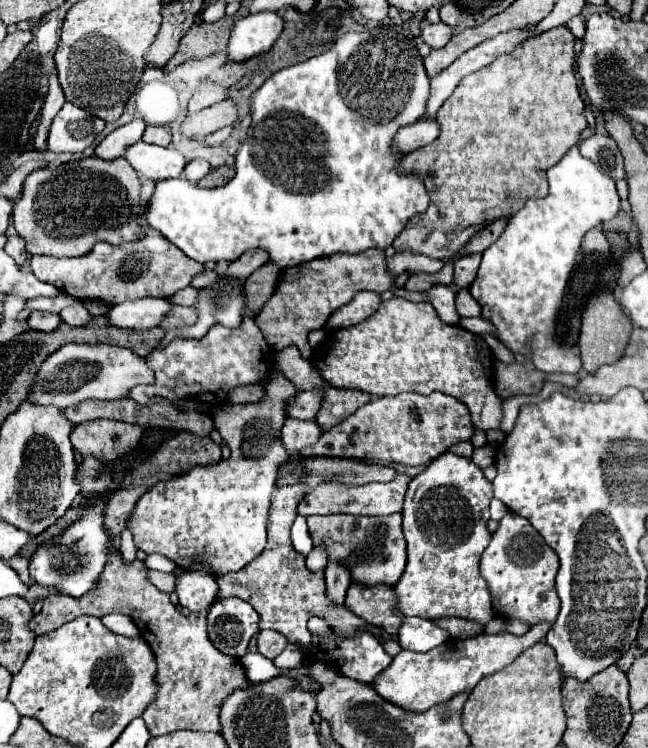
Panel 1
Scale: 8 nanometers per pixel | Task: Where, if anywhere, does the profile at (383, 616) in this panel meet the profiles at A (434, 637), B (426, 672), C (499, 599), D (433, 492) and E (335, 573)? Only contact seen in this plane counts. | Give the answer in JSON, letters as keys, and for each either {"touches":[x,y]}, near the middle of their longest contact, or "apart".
{"A":{"touches":[399,625]},"B":"apart","C":"apart","D":{"touches":[395,604]},"E":{"touches":[346,593]}}

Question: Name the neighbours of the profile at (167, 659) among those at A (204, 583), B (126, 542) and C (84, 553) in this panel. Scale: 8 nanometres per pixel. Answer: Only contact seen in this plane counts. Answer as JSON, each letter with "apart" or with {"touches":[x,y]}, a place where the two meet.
{"A":{"touches":[198,611]},"B":{"touches":[123,559]},"C":{"touches":[92,588]}}

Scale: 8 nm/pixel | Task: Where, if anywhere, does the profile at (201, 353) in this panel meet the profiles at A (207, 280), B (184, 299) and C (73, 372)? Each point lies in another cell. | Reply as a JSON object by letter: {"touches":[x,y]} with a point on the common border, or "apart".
{"A":"apart","B":"apart","C":{"touches":[145,384]}}

